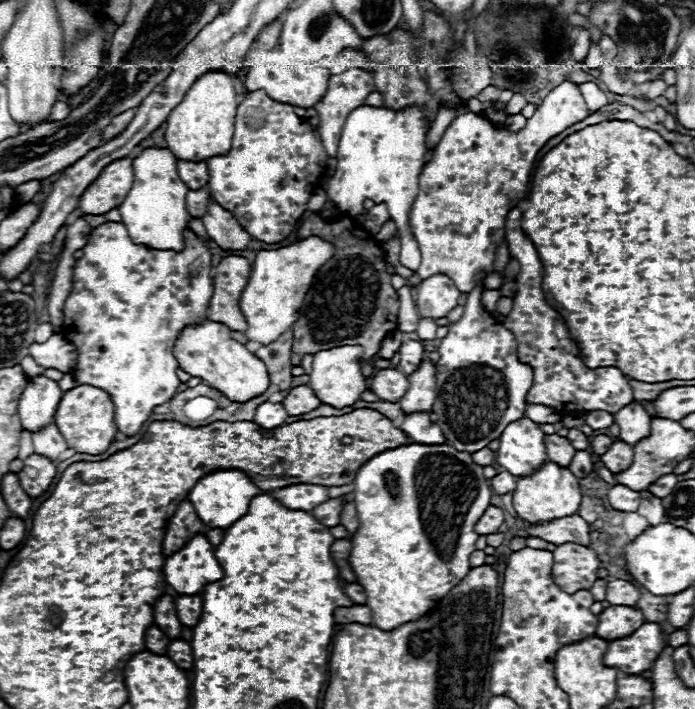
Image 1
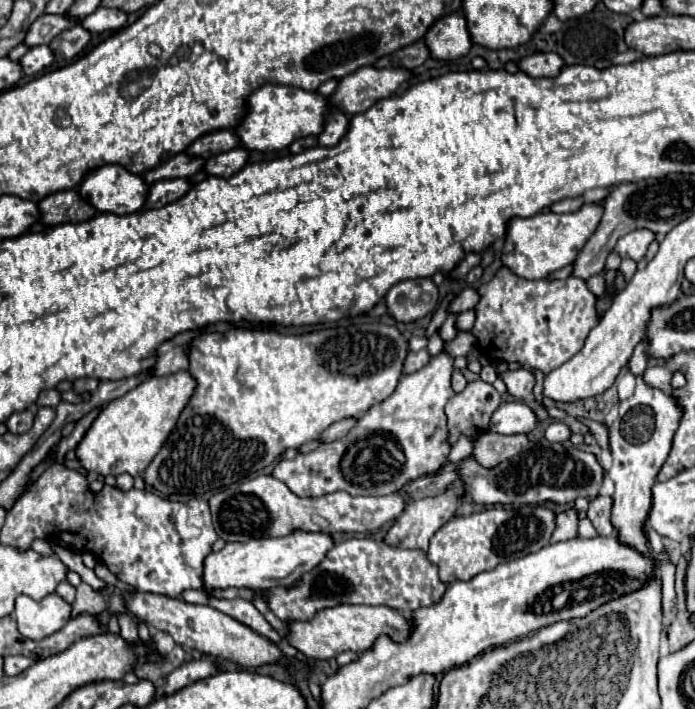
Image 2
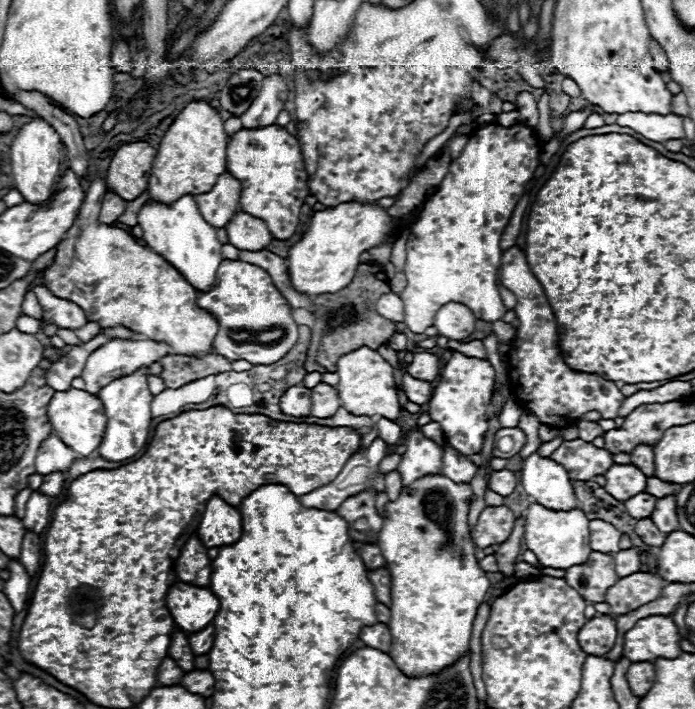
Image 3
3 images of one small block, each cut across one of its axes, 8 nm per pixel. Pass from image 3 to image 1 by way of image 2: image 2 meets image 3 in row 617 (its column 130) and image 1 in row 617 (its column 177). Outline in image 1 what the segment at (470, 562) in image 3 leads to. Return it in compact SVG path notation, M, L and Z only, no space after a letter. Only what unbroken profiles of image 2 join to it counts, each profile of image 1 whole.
M408 444L370 458L356 472L352 498L360 528L352 538L350 566L358 584L366 590L366 606L372 610L374 626L380 630L394 630L434 610L434 606L438 606L438 602L472 570L468 558L476 550L474 544L478 540L474 526L490 506L492 488L482 474L482 466L472 460L472 454L462 454L450 444Z

